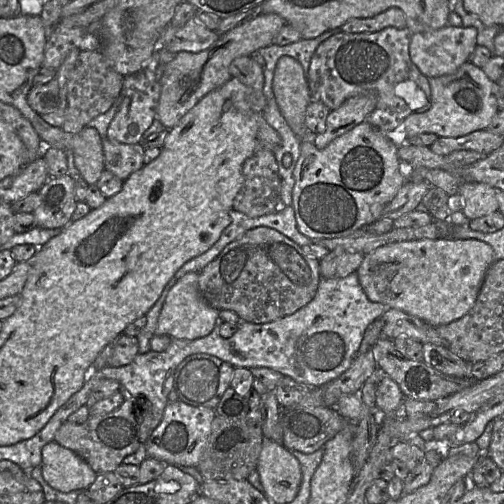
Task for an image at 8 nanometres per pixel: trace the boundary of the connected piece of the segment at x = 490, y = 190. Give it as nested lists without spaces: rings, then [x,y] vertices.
[[[463,181],[458,189],[458,194],[463,199],[463,213],[470,221],[499,211],[496,189],[486,183]]]

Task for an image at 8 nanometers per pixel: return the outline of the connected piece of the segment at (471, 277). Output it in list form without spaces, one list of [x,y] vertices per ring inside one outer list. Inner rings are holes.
[[[421,239],[387,244],[364,256],[357,270],[359,283],[368,299],[401,310],[433,327],[450,324],[475,305],[486,273],[495,262],[493,248],[475,239]]]

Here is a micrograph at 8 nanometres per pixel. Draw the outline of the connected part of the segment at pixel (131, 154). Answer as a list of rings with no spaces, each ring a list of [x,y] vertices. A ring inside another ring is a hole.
[[[105,138],[102,139],[102,145],[105,169],[122,181],[145,165],[145,148],[141,143],[123,144]]]

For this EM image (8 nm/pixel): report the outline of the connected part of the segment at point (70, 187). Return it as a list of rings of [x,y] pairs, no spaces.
[[[69,174],[50,177],[39,190],[40,201],[33,211],[36,226],[63,229],[76,209],[75,178]]]

